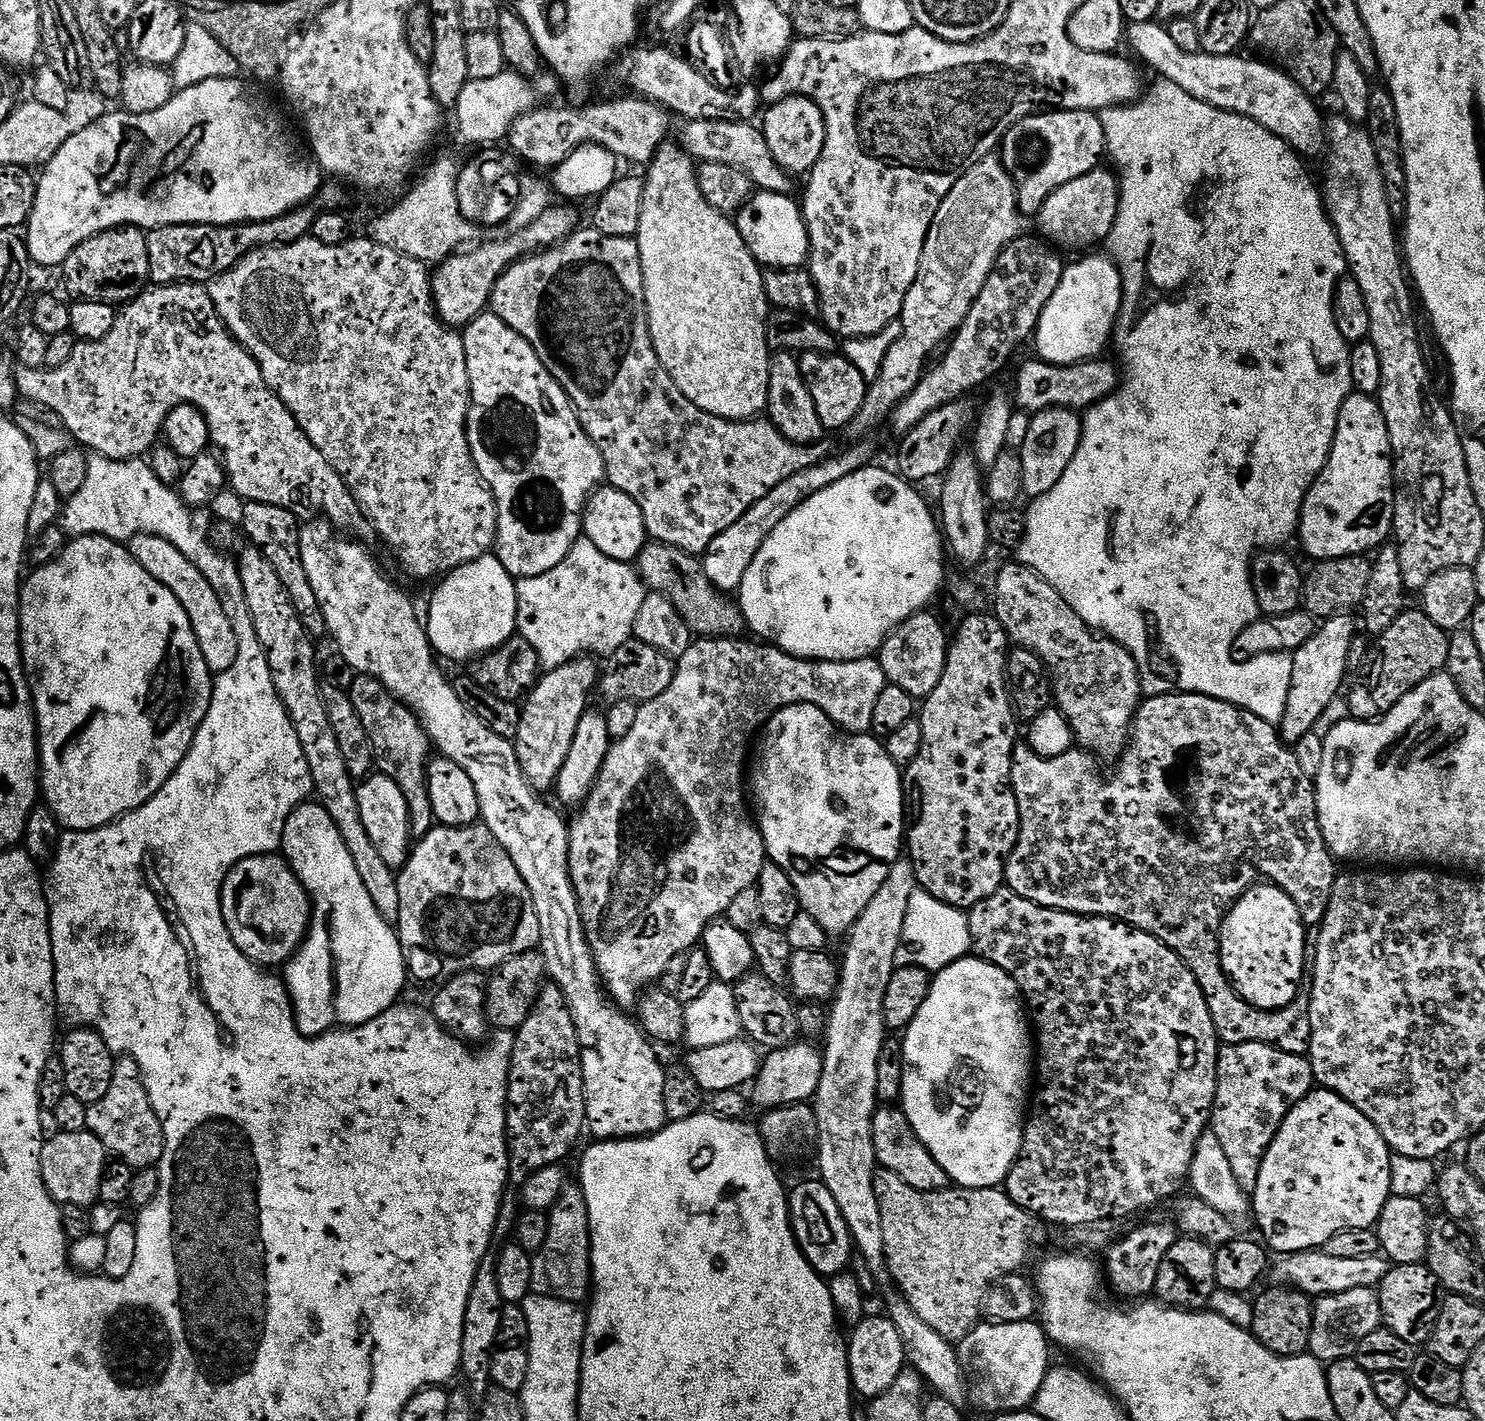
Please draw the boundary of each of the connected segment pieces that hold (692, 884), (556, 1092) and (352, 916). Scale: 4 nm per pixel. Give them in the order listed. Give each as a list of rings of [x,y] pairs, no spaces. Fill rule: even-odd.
[[[700,638],[689,646],[686,650],[686,654],[682,654],[675,661],[674,667],[676,673],[674,678],[670,682],[670,686],[666,686],[666,690],[662,690],[662,694],[658,694],[658,698],[653,700],[643,701],[636,709],[636,717],[634,718],[634,727],[630,730],[630,734],[626,734],[623,738],[615,741],[609,747],[606,758],[604,759],[604,765],[600,771],[600,776],[596,780],[596,787],[592,789],[592,793],[588,796],[587,800],[582,805],[582,811],[580,817],[576,820],[576,825],[573,823],[570,828],[570,835],[568,837],[568,869],[572,875],[572,885],[576,888],[576,901],[580,903],[580,915],[578,917],[579,923],[584,923],[584,936],[586,939],[587,947],[592,950],[592,957],[596,959],[596,966],[600,969],[603,979],[605,981],[612,980],[616,976],[616,980],[620,984],[648,984],[651,980],[656,980],[664,971],[668,968],[668,963],[671,962],[675,956],[683,957],[689,950],[697,947],[698,941],[703,937],[704,931],[708,929],[708,925],[713,920],[721,919],[727,913],[730,902],[734,902],[734,898],[738,898],[738,894],[742,894],[742,890],[747,888],[757,887],[760,871],[762,866],[766,862],[766,853],[764,850],[764,839],[760,833],[757,821],[750,815],[750,808],[744,805],[744,796],[746,800],[746,761],[750,756],[750,748],[748,752],[748,743],[753,740],[754,737],[763,729],[767,724],[769,718],[774,715],[778,710],[782,710],[786,706],[794,706],[795,704],[809,704],[810,706],[818,706],[824,711],[832,721],[835,722],[836,727],[853,734],[864,734],[872,727],[872,719],[874,718],[874,706],[878,706],[878,694],[882,694],[882,690],[886,686],[884,679],[884,671],[880,665],[879,659],[869,658],[867,660],[851,660],[850,662],[826,662],[825,660],[799,660],[797,656],[791,656],[788,652],[783,652],[781,648],[775,646],[769,646],[767,643],[753,642],[751,639],[744,640],[745,638]]]
[[[548,986],[541,991],[532,1012],[522,1022],[522,1026],[515,1029],[516,1041],[512,1044],[512,1065],[506,1068],[508,1078],[508,1159],[510,1161],[510,1176],[513,1181],[523,1182],[527,1176],[542,1170],[551,1164],[560,1164],[568,1156],[568,1151],[576,1144],[576,1139],[586,1128],[584,1119],[584,1079],[582,1078],[582,1066],[580,1065],[580,1039],[576,1037],[576,1027],[572,1021],[572,1012],[564,1003],[564,993],[555,986]]]
[[[305,802],[290,814],[284,827],[282,855],[308,891],[313,907],[308,934],[286,968],[286,983],[298,1030],[311,1038],[323,1036],[341,1026],[365,1024],[378,1018],[401,999],[404,979],[409,979],[404,948],[397,929],[378,914],[378,906],[374,906],[374,898],[370,898],[359,877],[358,866],[354,866],[354,858],[350,858],[350,850],[346,850],[346,842],[342,842],[342,834],[338,834],[338,826],[334,826],[334,818],[330,818],[323,804]]]

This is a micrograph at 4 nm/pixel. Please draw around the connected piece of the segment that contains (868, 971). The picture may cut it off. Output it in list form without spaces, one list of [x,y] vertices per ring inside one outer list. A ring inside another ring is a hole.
[[[897,860],[892,865],[886,882],[882,882],[878,894],[870,898],[870,906],[862,910],[862,914],[847,933],[848,949],[844,952],[844,964],[842,960],[840,968],[840,986],[830,1004],[832,1012],[830,1008],[826,1016],[826,1039],[823,1041],[825,1044],[822,1044],[824,1065],[814,1097],[816,1121],[820,1131],[818,1176],[824,1181],[830,1194],[834,1194],[834,1202],[838,1202],[842,1218],[846,1218],[855,1251],[864,1255],[873,1278],[882,1287],[889,1287],[884,1292],[884,1304],[888,1307],[886,1315],[894,1322],[902,1338],[907,1363],[935,1395],[963,1405],[966,1400],[966,1381],[953,1341],[942,1338],[938,1330],[926,1326],[926,1322],[922,1322],[922,1318],[914,1314],[908,1299],[893,1287],[892,1274],[884,1258],[880,1198],[874,1194],[872,1185],[872,1173],[878,1167],[872,1141],[872,1116],[878,1107],[878,1058],[886,1039],[882,1002],[886,986],[897,967],[896,951],[902,938],[902,926],[906,922],[910,894],[917,890],[911,860]]]

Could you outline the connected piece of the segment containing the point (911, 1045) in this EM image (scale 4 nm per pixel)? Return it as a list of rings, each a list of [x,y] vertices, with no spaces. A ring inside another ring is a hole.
[[[965,958],[956,960],[950,966],[932,976],[932,988],[928,992],[926,1002],[922,1002],[922,1010],[910,1023],[902,1036],[904,1049],[904,1073],[900,1087],[900,1100],[906,1118],[918,1134],[918,1138],[930,1150],[934,1162],[946,1170],[949,1181],[961,1188],[1000,1188],[1007,1181],[1010,1170],[1020,1157],[1020,1148],[1024,1144],[1024,1125],[1026,1113],[1030,1108],[1030,1093],[1034,1088],[1034,1032],[1026,1015],[1026,1005],[1021,997],[1020,988],[998,966],[983,958]]]

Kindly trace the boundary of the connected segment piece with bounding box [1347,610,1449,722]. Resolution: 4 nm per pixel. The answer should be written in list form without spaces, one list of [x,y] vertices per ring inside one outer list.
[[[1405,610],[1385,632],[1379,633],[1376,644],[1376,657],[1372,660],[1368,672],[1368,692],[1364,688],[1349,687],[1348,708],[1351,719],[1375,722],[1387,714],[1391,708],[1410,690],[1414,690],[1426,678],[1436,672],[1442,672],[1448,666],[1448,638],[1449,633],[1439,628],[1423,610]]]

